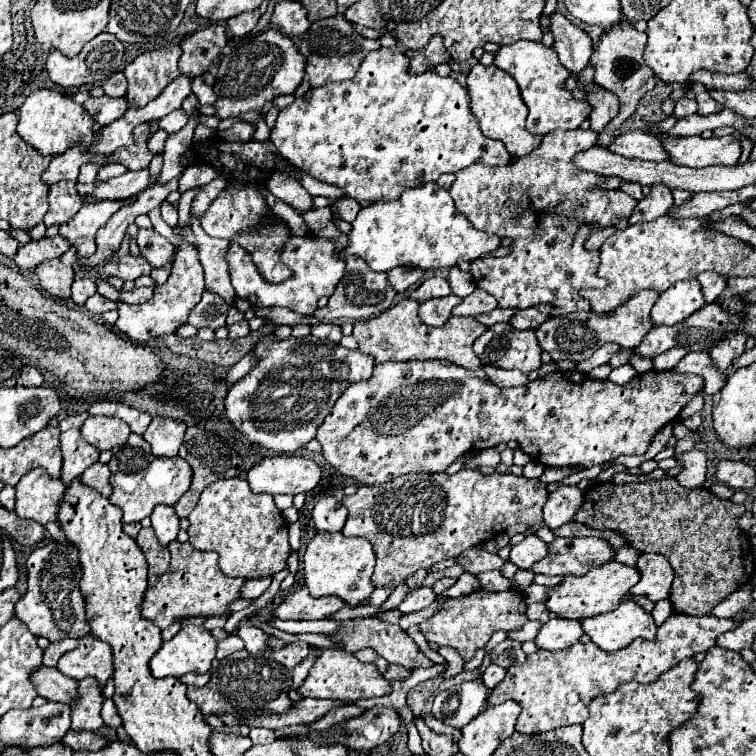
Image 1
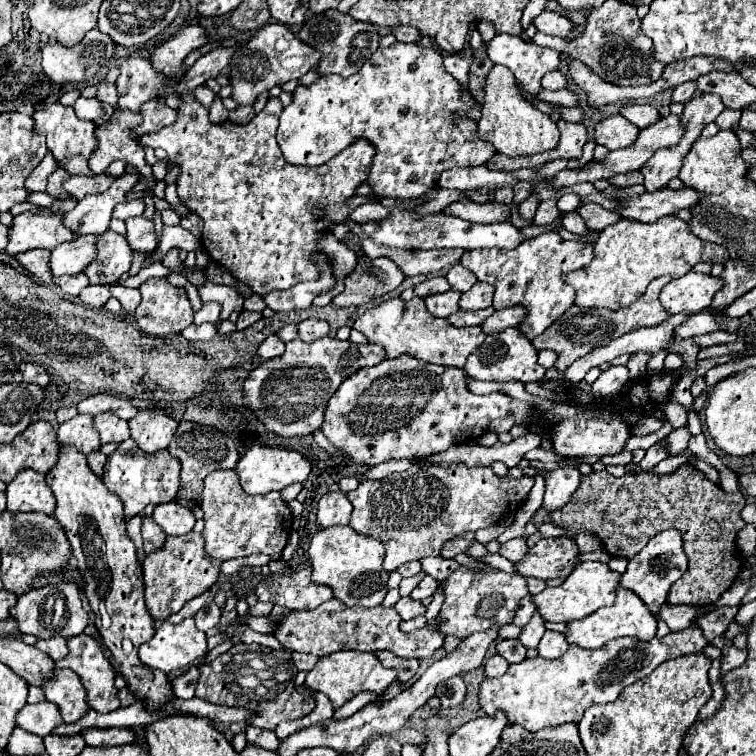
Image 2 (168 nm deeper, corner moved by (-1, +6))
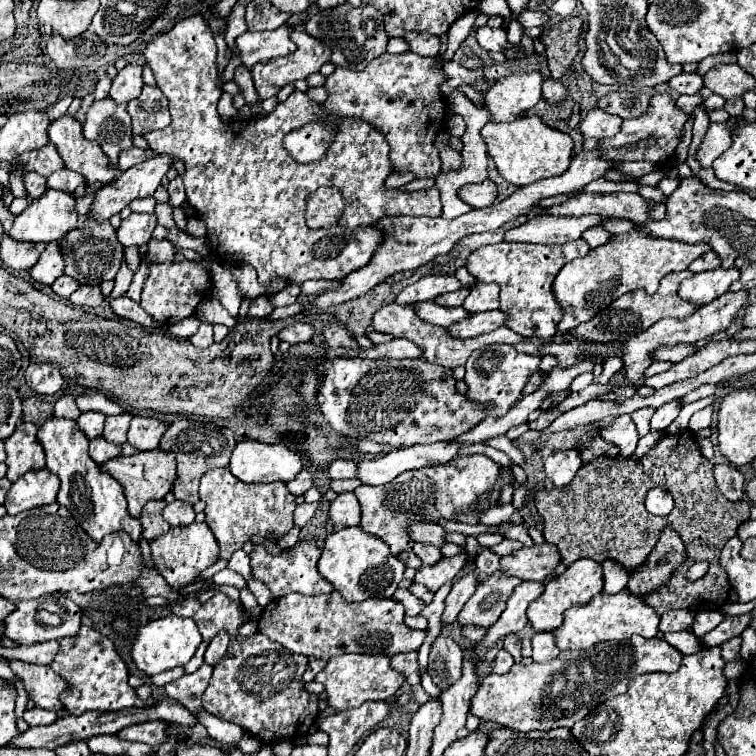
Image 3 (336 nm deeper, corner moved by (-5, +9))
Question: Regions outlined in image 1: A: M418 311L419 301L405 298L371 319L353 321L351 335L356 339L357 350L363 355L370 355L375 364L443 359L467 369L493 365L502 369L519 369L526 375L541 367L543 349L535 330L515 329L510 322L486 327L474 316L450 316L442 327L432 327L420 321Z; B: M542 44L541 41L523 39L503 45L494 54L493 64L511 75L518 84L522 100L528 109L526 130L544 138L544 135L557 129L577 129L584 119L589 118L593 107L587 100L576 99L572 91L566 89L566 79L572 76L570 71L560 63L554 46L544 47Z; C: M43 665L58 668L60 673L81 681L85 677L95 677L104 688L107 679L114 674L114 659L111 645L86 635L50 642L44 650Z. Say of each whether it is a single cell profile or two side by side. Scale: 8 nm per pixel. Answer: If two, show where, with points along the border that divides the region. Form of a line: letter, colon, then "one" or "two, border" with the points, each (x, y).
A: two, border (487, 328), (472, 344), (473, 352), (482, 366)
B: one
C: two, border (79, 638), (76, 646), (65, 651), (59, 657), (56, 663), (57, 667)

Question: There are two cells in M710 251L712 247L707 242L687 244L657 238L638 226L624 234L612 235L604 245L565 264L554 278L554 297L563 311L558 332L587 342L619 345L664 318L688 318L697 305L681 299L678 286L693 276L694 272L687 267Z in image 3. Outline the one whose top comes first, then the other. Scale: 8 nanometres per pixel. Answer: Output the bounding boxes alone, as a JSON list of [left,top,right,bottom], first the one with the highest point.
[[552,226,712,335],[567,269,697,345]]

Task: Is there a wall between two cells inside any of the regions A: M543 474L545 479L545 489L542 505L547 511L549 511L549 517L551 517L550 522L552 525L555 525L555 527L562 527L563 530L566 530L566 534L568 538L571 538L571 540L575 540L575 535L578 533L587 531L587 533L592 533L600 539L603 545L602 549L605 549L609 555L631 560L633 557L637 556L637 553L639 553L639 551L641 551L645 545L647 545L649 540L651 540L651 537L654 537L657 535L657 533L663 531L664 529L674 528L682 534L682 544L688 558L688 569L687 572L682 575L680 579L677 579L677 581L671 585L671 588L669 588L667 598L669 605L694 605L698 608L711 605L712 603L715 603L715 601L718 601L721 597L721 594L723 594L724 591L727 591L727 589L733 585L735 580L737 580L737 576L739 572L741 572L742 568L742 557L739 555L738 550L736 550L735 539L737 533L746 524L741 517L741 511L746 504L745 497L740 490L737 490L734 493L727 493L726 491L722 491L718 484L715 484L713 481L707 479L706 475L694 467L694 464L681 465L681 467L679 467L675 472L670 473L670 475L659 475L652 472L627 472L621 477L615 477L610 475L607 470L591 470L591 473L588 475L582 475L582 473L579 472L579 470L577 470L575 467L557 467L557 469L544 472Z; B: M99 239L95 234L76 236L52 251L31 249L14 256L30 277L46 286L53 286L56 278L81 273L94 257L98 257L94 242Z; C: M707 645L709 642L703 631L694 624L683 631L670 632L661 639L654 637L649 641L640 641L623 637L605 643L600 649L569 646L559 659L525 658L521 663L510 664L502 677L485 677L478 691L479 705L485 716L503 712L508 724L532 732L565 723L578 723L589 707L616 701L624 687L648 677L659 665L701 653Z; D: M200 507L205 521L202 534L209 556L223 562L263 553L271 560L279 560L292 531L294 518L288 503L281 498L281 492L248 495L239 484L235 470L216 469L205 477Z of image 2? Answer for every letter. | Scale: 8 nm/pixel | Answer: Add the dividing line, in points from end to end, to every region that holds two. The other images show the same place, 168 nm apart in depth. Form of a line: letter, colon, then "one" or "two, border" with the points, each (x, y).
A: two, border (582, 475), (568, 500), (549, 512)
B: two, border (51, 251), (48, 258), (48, 268), (50, 274), (55, 278)
C: one
D: one

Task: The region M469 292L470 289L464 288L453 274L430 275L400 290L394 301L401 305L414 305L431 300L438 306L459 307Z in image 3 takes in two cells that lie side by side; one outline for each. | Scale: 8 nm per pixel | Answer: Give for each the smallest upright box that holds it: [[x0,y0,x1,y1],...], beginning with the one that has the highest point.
[[394,274,463,305],[434,287,470,307]]

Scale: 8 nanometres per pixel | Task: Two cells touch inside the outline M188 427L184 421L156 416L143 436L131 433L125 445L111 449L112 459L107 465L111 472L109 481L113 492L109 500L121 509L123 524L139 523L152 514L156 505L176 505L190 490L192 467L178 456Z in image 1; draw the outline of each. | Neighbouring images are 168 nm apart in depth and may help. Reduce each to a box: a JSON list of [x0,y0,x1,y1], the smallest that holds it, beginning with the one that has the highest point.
[[143,416,188,459],[107,433,192,524]]

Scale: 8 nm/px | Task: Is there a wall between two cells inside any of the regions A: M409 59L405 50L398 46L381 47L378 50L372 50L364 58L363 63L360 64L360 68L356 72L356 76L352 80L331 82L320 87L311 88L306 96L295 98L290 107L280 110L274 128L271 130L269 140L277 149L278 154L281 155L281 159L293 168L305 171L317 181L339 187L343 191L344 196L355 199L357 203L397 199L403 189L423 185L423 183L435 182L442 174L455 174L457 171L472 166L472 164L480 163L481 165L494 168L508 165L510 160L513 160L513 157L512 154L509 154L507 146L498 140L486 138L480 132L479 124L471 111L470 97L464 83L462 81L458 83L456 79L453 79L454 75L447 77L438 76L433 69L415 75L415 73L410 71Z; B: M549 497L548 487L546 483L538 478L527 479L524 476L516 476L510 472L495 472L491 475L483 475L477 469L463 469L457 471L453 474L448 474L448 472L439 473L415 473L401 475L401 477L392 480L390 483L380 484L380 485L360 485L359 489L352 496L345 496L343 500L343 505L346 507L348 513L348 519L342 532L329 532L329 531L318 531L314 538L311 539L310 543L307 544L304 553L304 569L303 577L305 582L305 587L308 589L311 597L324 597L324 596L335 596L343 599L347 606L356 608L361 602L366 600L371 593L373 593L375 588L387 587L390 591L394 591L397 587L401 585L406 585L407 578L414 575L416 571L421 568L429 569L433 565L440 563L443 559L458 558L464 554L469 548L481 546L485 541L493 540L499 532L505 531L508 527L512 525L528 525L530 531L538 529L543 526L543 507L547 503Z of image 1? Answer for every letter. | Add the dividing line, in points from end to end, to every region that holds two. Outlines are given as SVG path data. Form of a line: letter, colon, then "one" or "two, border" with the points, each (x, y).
A: one
B: two, border (340, 532), (348, 537), (362, 536), (371, 545), (375, 560), (370, 582), (375, 587)

